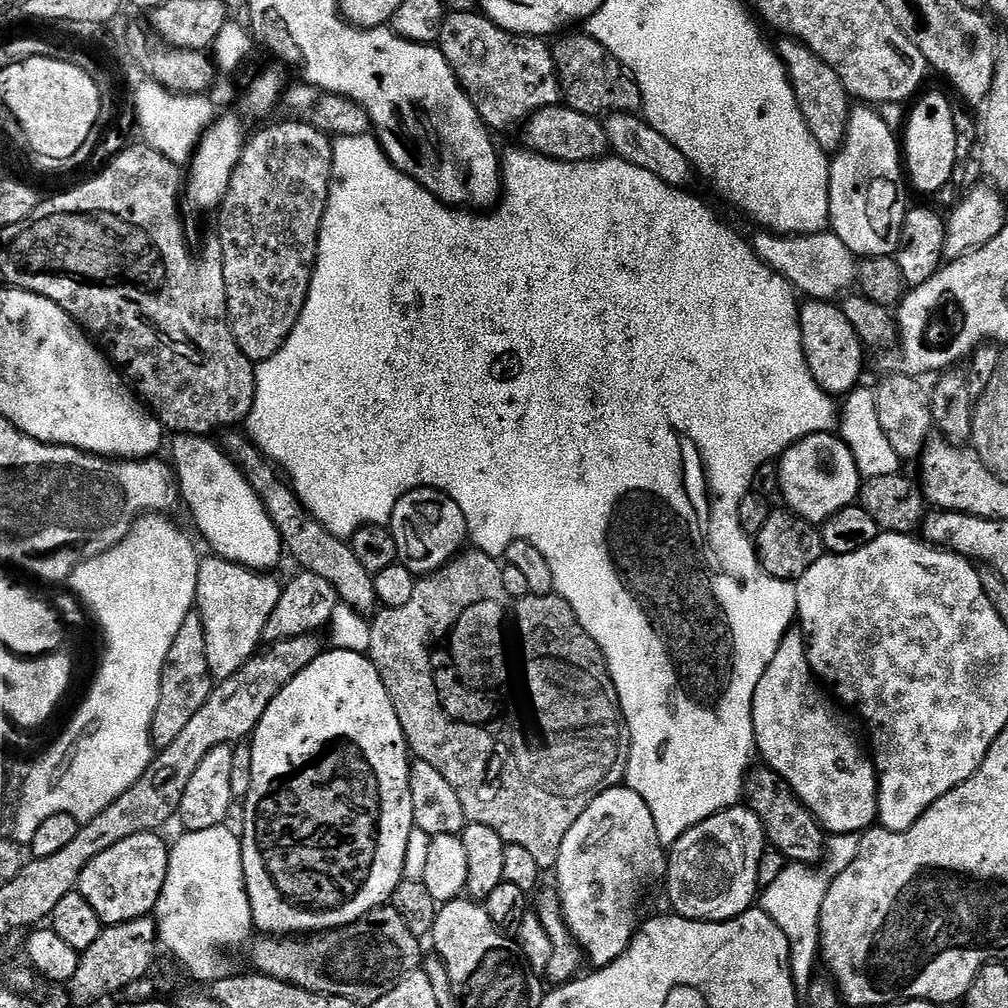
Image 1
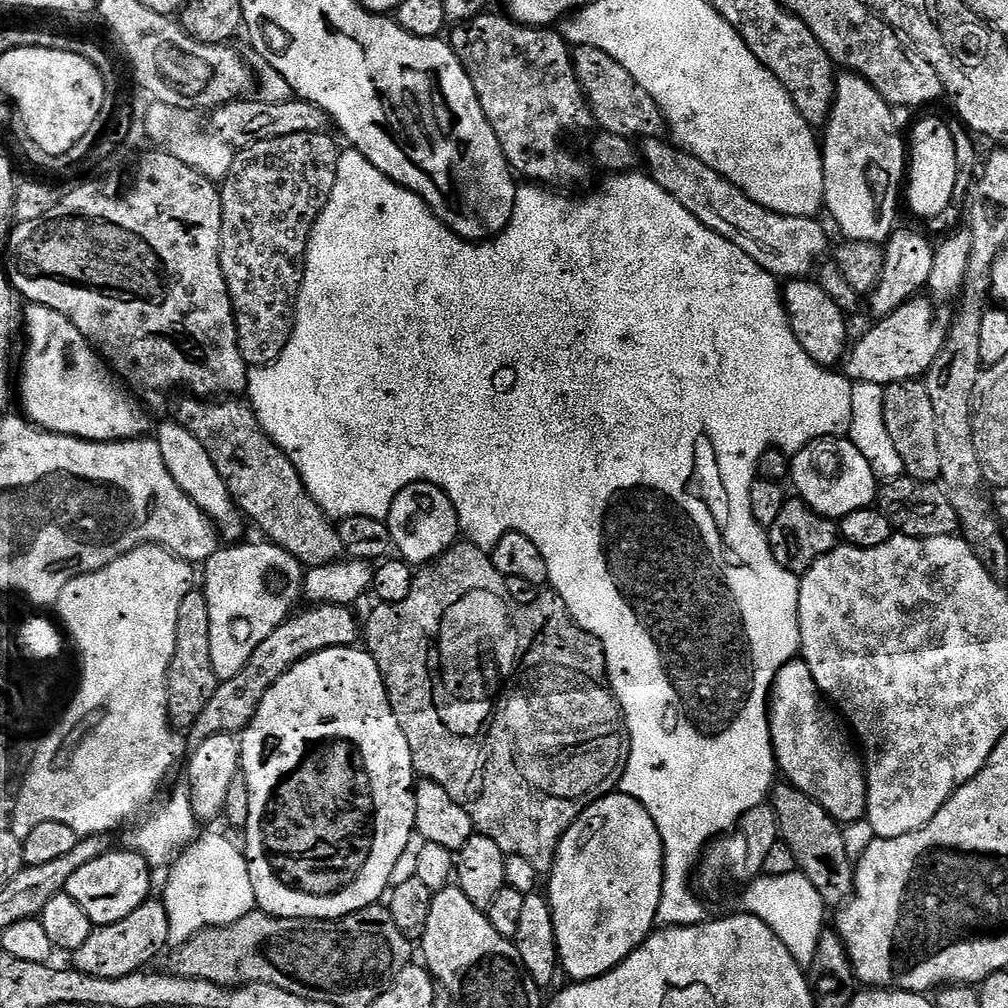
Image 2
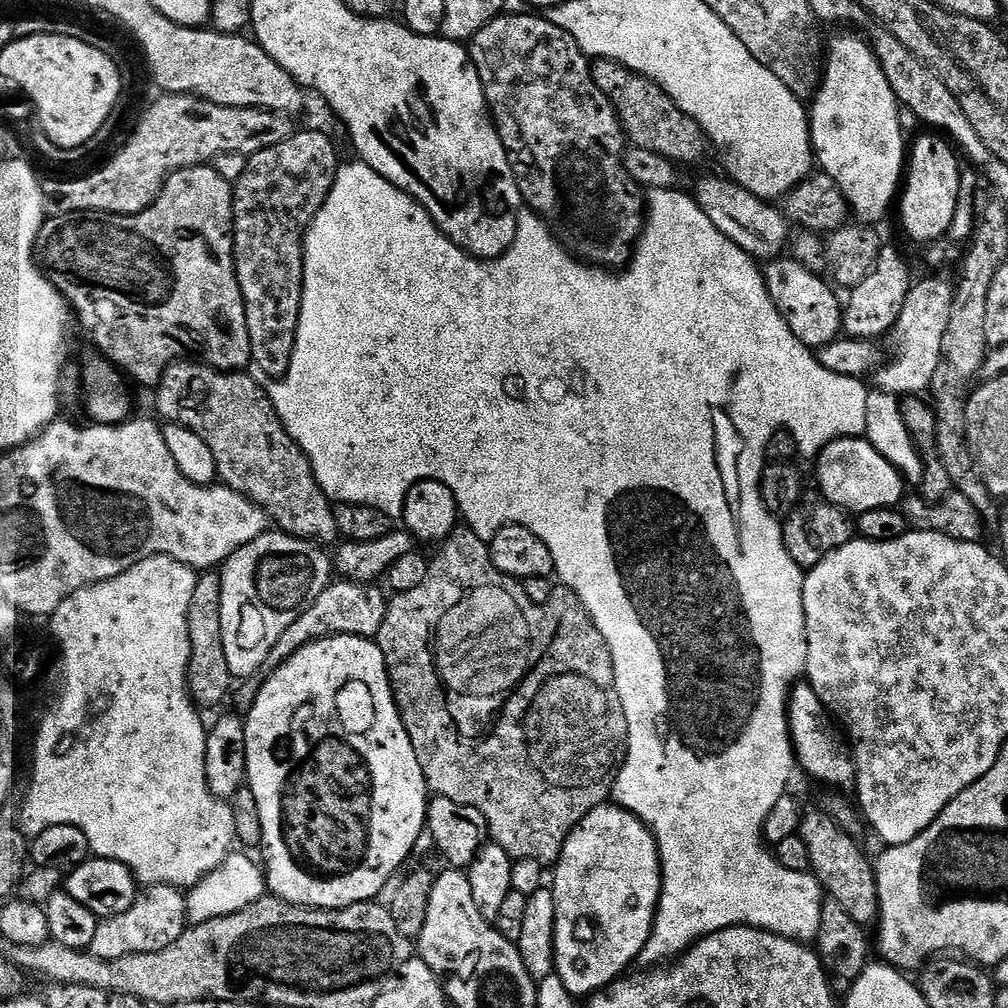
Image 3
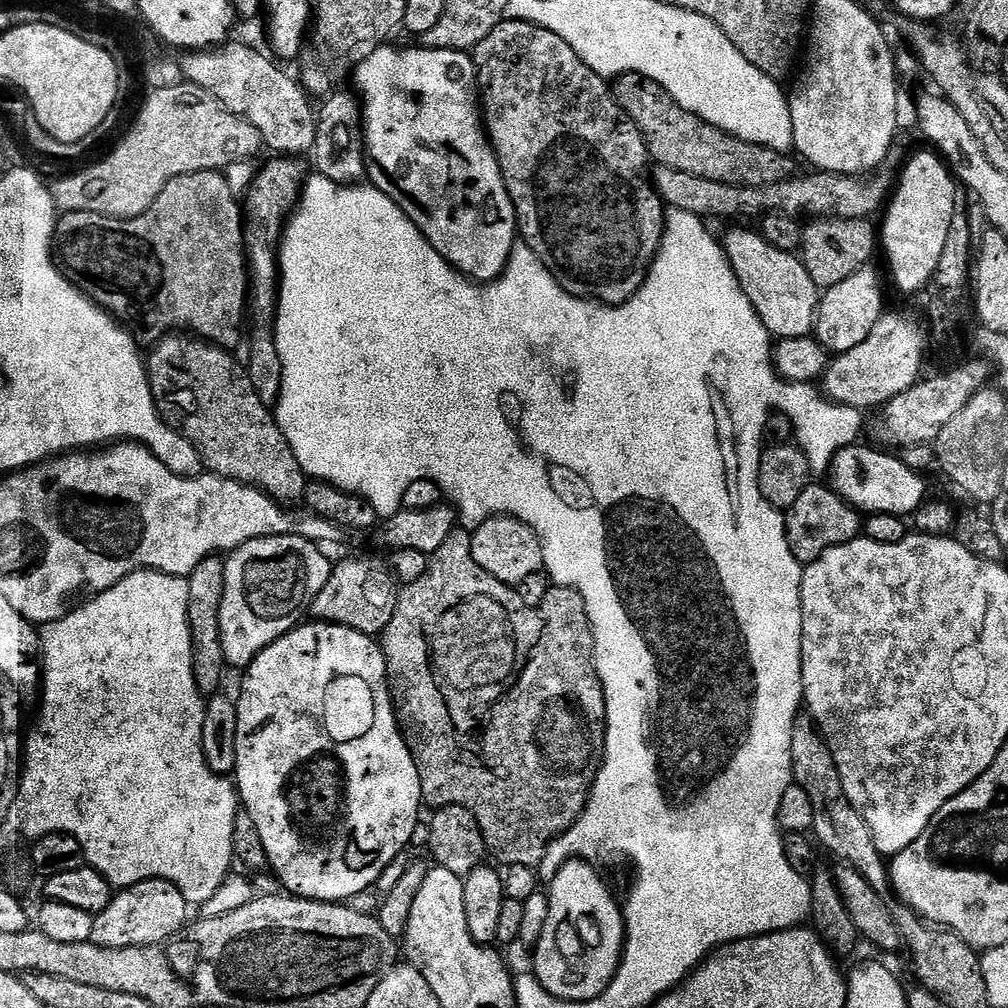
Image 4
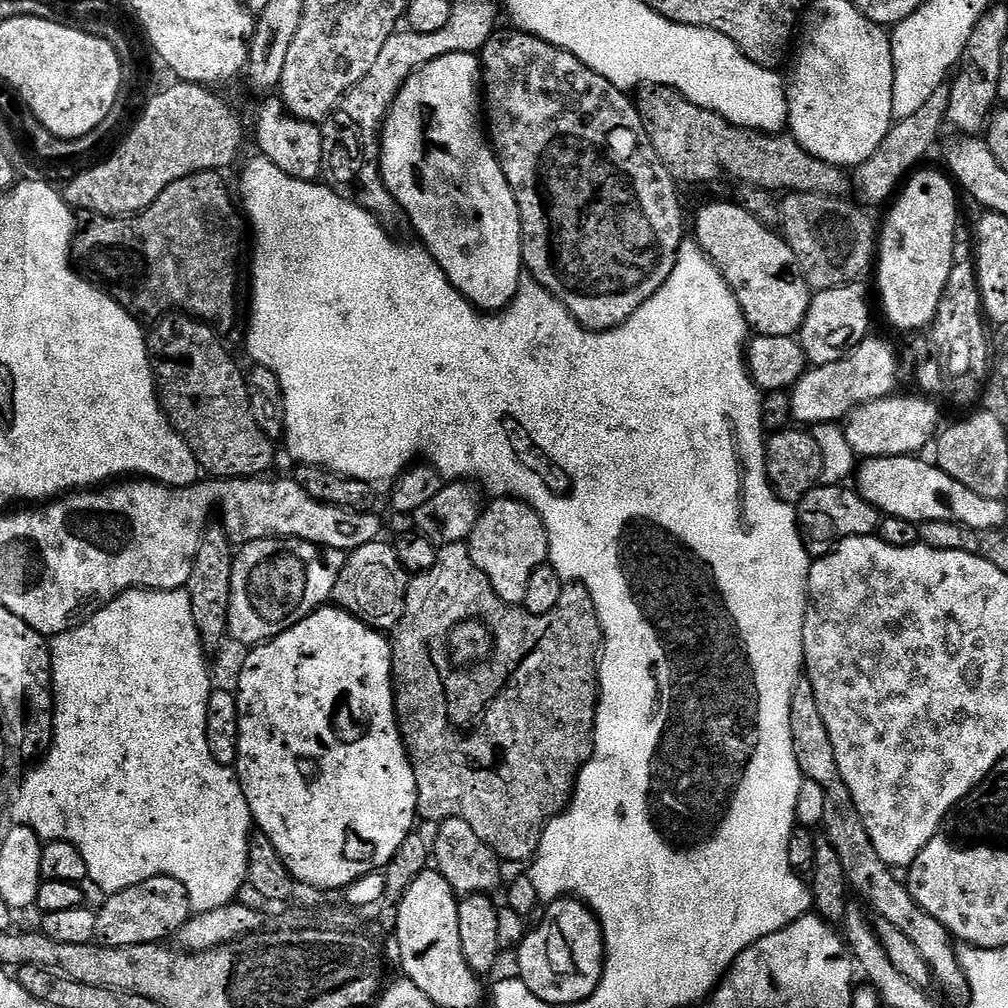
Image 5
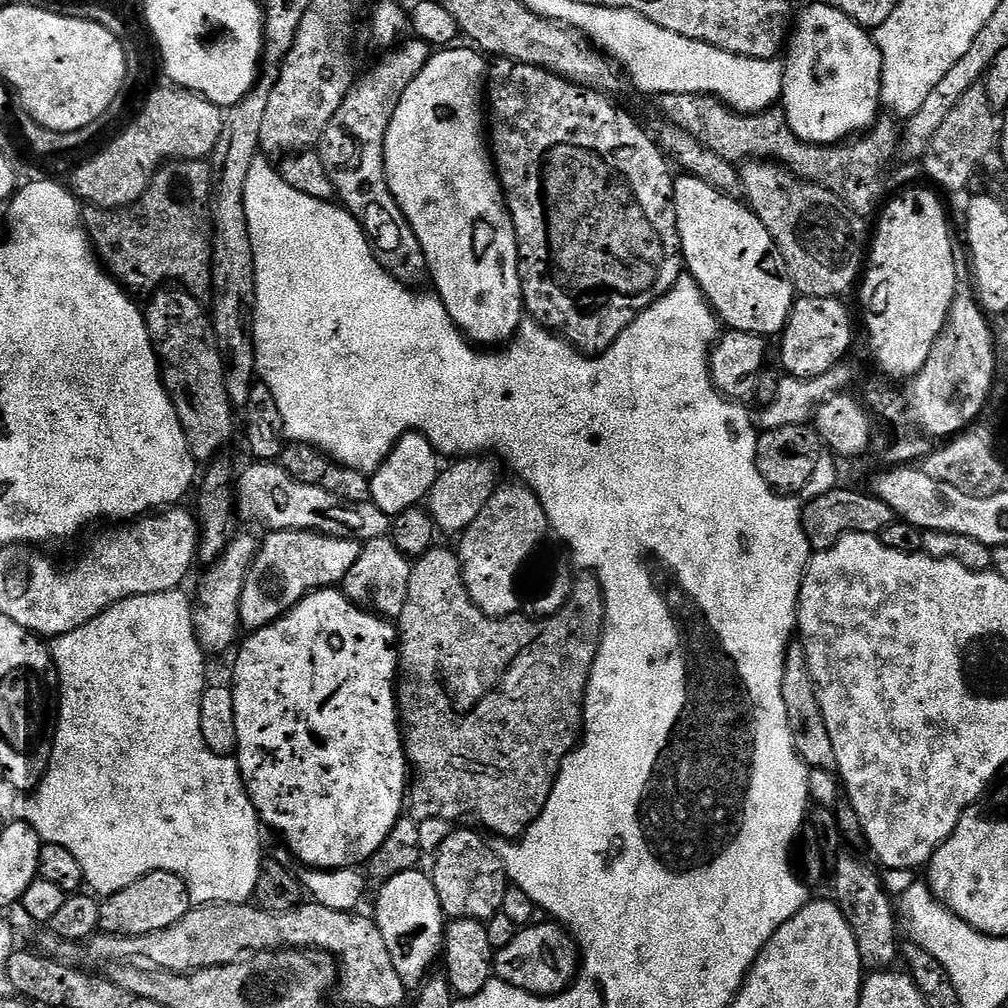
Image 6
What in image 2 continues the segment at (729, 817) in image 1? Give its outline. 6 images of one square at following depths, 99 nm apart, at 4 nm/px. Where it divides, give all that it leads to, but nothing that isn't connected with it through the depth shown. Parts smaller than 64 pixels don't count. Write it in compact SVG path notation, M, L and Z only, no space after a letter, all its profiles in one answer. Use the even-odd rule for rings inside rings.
M771 803L758 805L754 810L741 816L731 832L725 832L705 847L694 872L695 887L708 897L718 895L723 888L728 888L731 884L747 885L763 873L766 854L779 839L780 827Z

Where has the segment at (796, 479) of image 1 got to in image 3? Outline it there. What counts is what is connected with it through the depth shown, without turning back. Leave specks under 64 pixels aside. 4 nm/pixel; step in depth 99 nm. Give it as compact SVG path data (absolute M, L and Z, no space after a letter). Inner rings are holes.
M859 436L829 440L820 455L815 457L816 480L820 483L819 495L849 514L878 510L897 505L902 498L902 475L875 450L870 441Z

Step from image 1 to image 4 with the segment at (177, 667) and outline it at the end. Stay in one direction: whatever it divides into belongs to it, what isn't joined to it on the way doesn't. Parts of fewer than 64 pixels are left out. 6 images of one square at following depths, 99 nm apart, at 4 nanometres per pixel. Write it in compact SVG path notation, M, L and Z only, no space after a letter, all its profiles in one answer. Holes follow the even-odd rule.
M219 555L207 556L186 577L190 598L188 599L188 625L192 635L192 665L194 666L194 682L201 694L216 694L221 691L220 683L224 680L226 661L222 650L222 634L220 633L220 611L222 610L222 594L226 590L225 561Z

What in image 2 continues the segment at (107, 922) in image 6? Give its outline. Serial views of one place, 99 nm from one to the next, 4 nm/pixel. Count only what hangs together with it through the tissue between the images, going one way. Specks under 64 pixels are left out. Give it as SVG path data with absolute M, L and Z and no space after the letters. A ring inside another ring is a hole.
M149 898L142 906L138 906L138 910L134 910L134 914L129 914L126 918L122 918L122 922L93 927L90 938L86 938L86 942L82 942L82 946L78 946L78 950L71 953L70 960L80 972L90 974L94 978L126 978L126 974L134 974L147 969L151 965L148 963L163 948L167 949L169 947L169 934L169 919L163 899Z

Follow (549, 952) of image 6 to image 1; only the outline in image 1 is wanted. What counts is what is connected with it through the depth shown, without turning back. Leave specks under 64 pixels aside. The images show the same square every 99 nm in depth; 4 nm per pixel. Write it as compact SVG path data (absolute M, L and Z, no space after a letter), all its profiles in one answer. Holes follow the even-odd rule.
M627 786L611 788L598 794L594 802L586 806L582 818L570 826L570 834L566 834L562 842L554 869L554 884L560 893L564 921L568 923L572 937L580 945L589 965L592 963L596 968L605 968L625 952L642 920L640 899L644 891L659 880L661 883L667 874L668 852L660 841L658 826L654 826L654 814L650 814L650 806L646 806L642 794L634 794L634 790Z

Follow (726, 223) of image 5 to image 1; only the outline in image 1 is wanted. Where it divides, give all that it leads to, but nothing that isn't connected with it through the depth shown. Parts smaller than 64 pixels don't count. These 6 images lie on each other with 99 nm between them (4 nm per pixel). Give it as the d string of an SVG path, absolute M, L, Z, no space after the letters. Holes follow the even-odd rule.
M814 299L807 303L800 310L800 329L808 369L823 392L833 398L844 398L861 383L866 345L861 342L854 326L850 326L839 303Z

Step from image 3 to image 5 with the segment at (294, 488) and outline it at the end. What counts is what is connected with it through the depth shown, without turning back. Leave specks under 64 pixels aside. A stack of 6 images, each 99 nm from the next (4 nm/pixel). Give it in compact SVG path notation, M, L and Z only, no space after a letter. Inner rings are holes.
M165 314L155 321L156 329L147 333L148 355L152 357L152 374L156 378L156 391L160 398L160 407L164 409L165 416L168 417L172 427L175 428L188 444L188 449L196 456L196 461L200 463L201 469L212 478L256 478L261 474L268 474L272 468L272 463L276 460L277 445L262 430L262 426L254 418L252 413L252 393L250 391L249 381L246 379L246 372L236 365L234 357L228 353L228 348L223 344L221 333L213 328L211 324L204 323L203 320L197 320L195 316L187 314Z

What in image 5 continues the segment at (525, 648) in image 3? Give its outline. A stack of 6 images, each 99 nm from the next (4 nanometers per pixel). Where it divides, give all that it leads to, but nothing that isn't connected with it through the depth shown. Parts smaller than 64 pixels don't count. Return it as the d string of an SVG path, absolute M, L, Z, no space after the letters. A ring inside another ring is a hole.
M467 543L463 544L445 544L437 551L436 561L434 566L430 566L430 570L425 572L417 572L408 581L408 593L406 594L406 606L404 607L404 617L399 620L390 633L390 643L392 645L392 695L396 702L396 725L400 727L400 738L404 742L404 749L408 751L408 760L412 763L414 770L414 778L416 779L416 789L418 790L418 802L416 803L416 810L421 821L433 820L439 822L442 820L449 820L450 818L462 818L462 822L467 822L474 830L474 834L478 834L478 838L482 838L482 842L486 842L486 846L490 846L490 850L494 850L501 861L508 862L508 860L525 860L531 861L536 855L540 839L544 833L544 828L552 819L560 812L563 812L568 806L569 800L572 799L572 792L576 788L576 779L580 777L580 769L584 767L584 763L592 758L592 736L596 732L596 702L598 699L598 657L602 652L602 633L600 630L600 623L598 622L598 614L594 606L594 598L590 598L590 590L586 590L586 586L577 584L575 582L565 583L562 594L558 597L558 604L550 610L550 614L530 614L524 607L515 604L507 604L502 602L502 598L496 596L494 586L490 586L490 578L486 578L486 574L482 574L482 570L478 570L478 566L474 566L474 562L470 558L470 550ZM468 682L482 682L488 692L492 694L492 700L468 700ZM466 698L466 700L460 700ZM468 710L488 710L488 712L468 712ZM488 720L488 726L486 726ZM480 728L484 728L484 734L480 732ZM480 732L478 738L474 738ZM472 740L478 740L478 748L474 744L474 748L468 744Z

